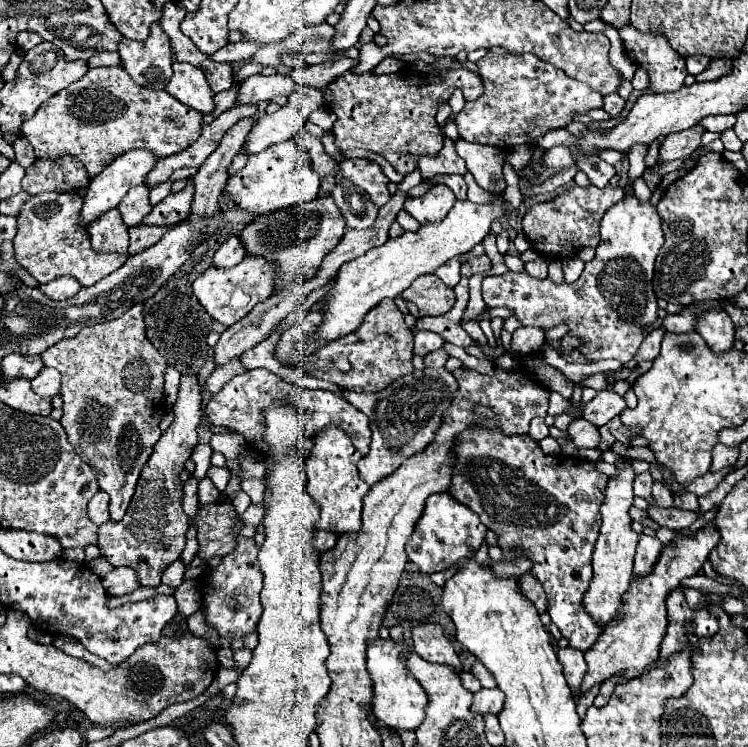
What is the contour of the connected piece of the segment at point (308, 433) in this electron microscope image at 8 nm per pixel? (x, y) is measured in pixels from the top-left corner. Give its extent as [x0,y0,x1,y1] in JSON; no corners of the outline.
[206,369,370,477]

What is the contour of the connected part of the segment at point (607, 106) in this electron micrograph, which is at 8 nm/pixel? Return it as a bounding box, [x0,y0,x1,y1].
[604,93,624,117]

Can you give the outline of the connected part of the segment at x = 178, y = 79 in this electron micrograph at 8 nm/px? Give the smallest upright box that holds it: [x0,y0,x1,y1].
[166,61,214,113]

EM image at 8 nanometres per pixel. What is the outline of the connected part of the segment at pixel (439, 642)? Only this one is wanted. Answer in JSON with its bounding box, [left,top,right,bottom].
[412,623,462,671]

